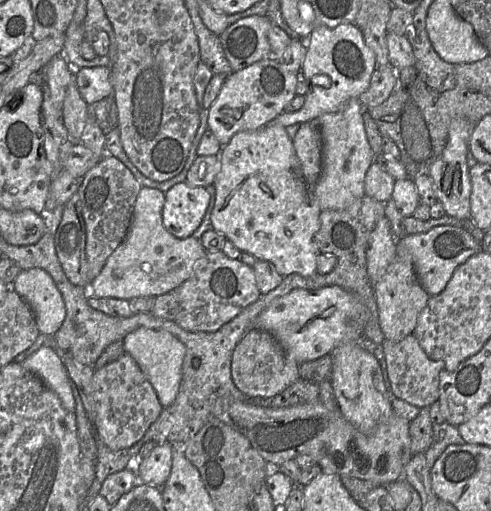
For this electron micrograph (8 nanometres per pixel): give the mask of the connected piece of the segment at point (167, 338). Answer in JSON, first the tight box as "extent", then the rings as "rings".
{"extent":[123,328,184,406],"rings":[[[139,328],[124,337],[123,346],[125,353],[136,361],[152,385],[161,406],[170,406],[178,394],[182,379],[184,345],[167,331]]]}

